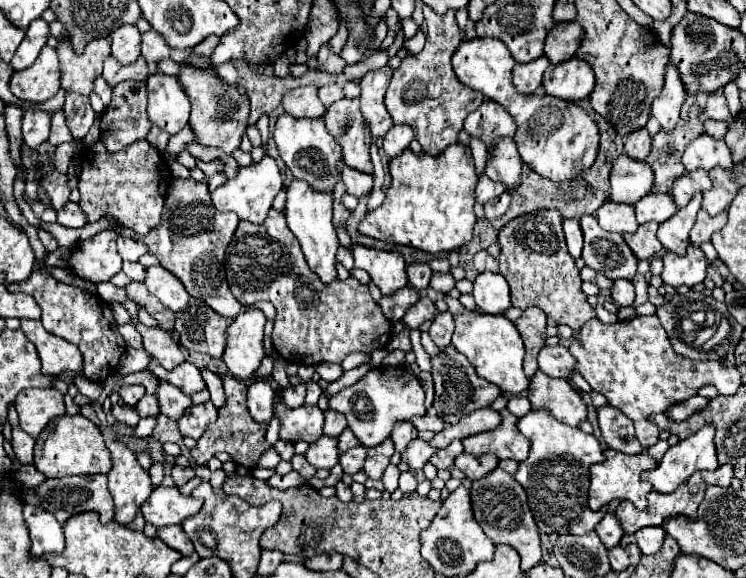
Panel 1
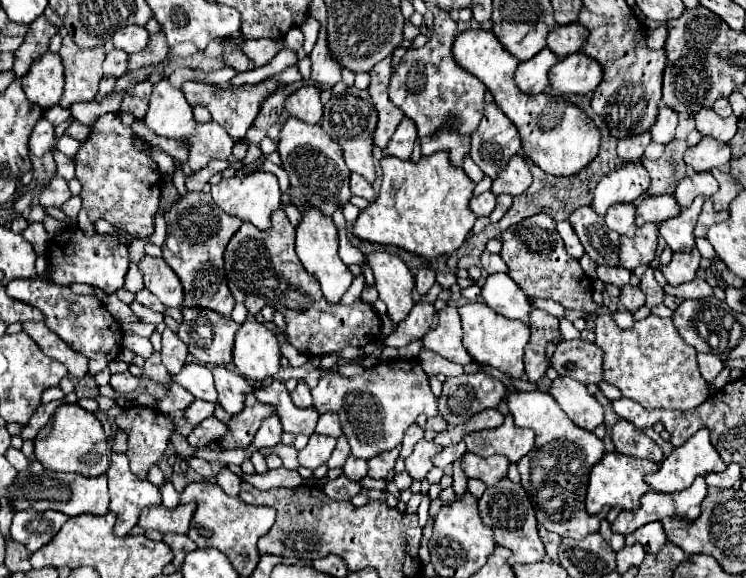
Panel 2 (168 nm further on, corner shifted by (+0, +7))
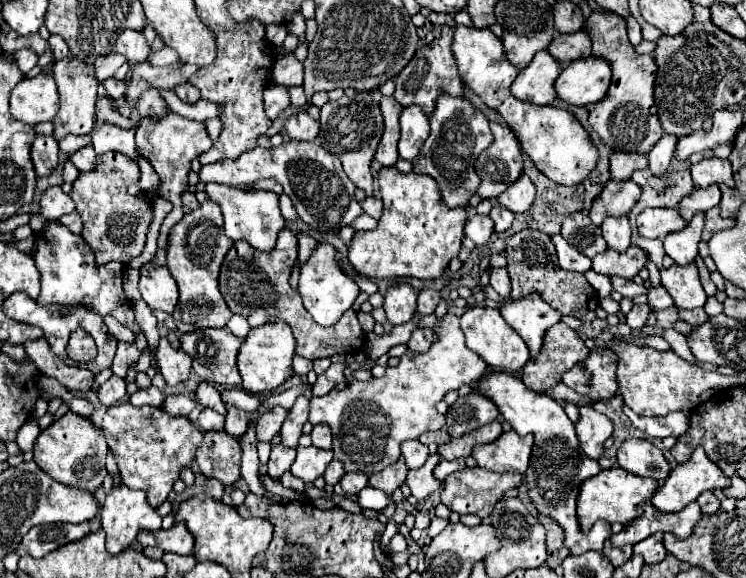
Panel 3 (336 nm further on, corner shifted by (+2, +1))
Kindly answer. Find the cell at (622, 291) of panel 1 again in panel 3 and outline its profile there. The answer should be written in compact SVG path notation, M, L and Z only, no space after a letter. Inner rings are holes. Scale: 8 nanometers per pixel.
M634 305L632 311L626 315L626 323L632 329L642 329L646 325L648 315L650 315L650 307L648 305Z

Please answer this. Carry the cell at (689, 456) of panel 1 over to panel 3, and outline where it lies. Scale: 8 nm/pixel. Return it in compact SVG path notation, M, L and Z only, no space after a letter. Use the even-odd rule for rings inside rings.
M698 447L688 463L672 469L670 477L652 497L652 505L664 513L678 513L696 501L700 493L724 487L730 487L730 479L704 455L704 449Z

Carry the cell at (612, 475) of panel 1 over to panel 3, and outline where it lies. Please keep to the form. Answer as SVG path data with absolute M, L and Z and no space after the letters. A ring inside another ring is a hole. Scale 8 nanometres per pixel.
M608 469L600 471L596 477L590 477L582 483L578 493L578 525L582 533L588 533L596 521L608 521L608 523L630 523L636 519L636 507L640 503L646 503L656 493L658 483L648 477L632 475L624 469Z

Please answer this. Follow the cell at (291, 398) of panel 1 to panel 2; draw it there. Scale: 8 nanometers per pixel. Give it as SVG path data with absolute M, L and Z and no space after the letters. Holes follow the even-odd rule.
M298 381L296 389L290 393L294 405L298 407L310 407L312 405L312 395L310 395L310 387L304 381Z

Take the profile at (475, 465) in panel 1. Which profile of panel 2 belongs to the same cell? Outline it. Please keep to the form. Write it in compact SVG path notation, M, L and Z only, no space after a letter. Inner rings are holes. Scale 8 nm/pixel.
M470 451L462 455L462 471L466 477L478 477L482 479L488 487L494 485L494 481L500 481L508 473L508 459L502 455L492 455L492 457L480 457Z

